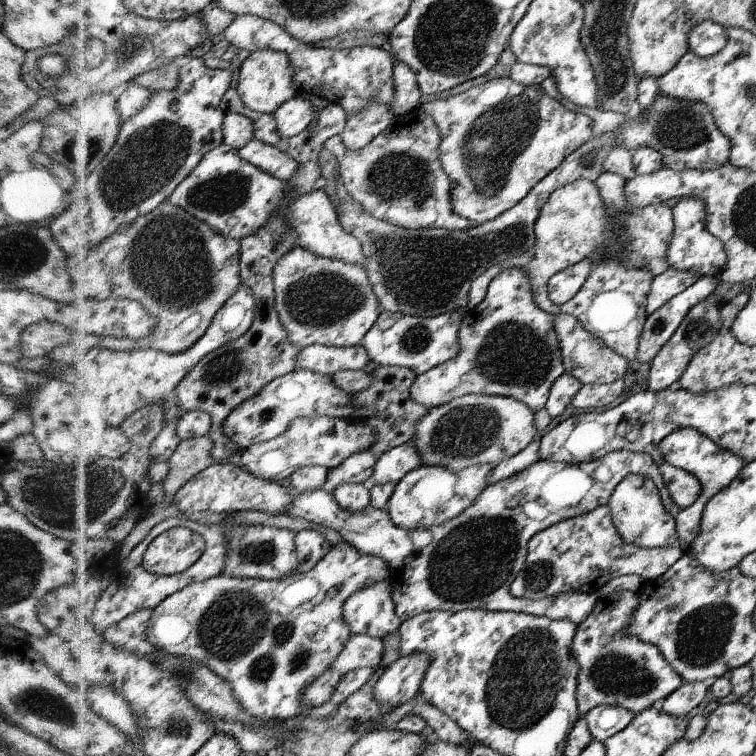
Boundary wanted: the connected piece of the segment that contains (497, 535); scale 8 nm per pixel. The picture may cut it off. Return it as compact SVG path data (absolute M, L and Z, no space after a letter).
M691 427L679 428L674 432L670 432L660 442L658 454L670 465L696 475L703 492L699 498L696 498L694 504L687 507L679 507L674 504L669 491L665 488L666 483L663 479L662 470L660 470L659 464L650 454L622 449L612 451L598 460L581 462L580 464L566 464L565 462L540 459L530 468L520 470L514 477L506 478L506 480L488 486L480 494L476 504L471 509L464 510L459 517L452 518L451 521L444 522L443 525L432 526L428 530L425 528L406 530L398 527L392 522L387 510L377 509L372 506L368 506L364 510L358 510L358 512L351 512L341 507L336 502L334 495L324 489L298 492L291 486L292 496L296 498L296 502L292 502L292 510L288 510L288 515L294 518L304 518L304 520L308 520L312 524L320 524L324 528L332 528L342 536L343 541L355 547L362 554L377 555L386 559L392 571L389 582L395 603L395 611L402 619L402 622L406 622L410 618L416 618L418 614L432 611L458 613L466 609L482 609L487 611L524 612L536 616L546 616L555 620L564 620L566 618L571 619L576 626L580 626L591 616L592 610L595 609L598 599L597 593L572 591L568 592L568 594L560 594L559 597L542 598L542 600L516 598L511 593L512 581L515 580L518 573L522 572L523 565L526 563L527 550L532 537L542 533L543 530L550 528L553 524L558 524L560 521L590 513L591 510L598 508L601 504L607 505L620 482L630 477L631 474L640 474L640 476L652 478L652 482L659 487L663 505L671 513L672 518L675 518L678 527L678 546L686 551L688 546L692 546L692 542L701 533L703 510L706 508L707 502L720 490L730 485L742 472L743 466L747 464L743 462L743 457L739 454L732 454L732 452L722 450L710 438Z

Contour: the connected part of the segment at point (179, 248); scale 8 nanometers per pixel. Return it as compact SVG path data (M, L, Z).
M166 201L159 209L140 216L134 224L120 229L112 238L96 246L87 257L67 257L67 270L80 294L86 290L91 299L129 298L142 302L152 312L152 316L160 318L156 332L152 330L152 336L140 339L104 337L92 333L76 335L61 324L42 321L24 330L20 337L20 352L24 358L49 355L56 347L69 350L114 349L122 352L153 349L155 353L163 351L170 356L186 353L196 342L202 340L220 310L240 292L243 286L242 248L241 240L228 238L207 222L197 219L188 210Z

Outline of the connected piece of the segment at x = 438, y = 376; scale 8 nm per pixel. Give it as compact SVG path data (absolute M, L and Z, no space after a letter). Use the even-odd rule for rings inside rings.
M504 269L494 281L491 281L484 300L478 306L469 309L459 330L461 350L458 356L417 376L415 384L411 386L411 397L429 409L469 394L502 395L527 403L533 411L542 410L550 397L552 385L566 372L559 335L555 331L555 318L555 314L540 310L526 270Z

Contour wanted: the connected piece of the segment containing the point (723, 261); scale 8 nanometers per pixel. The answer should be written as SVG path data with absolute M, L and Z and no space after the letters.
M680 198L673 203L675 236L668 249L669 263L674 270L688 270L699 277L717 276L727 268L726 244L713 235L707 226L709 207L704 198Z

